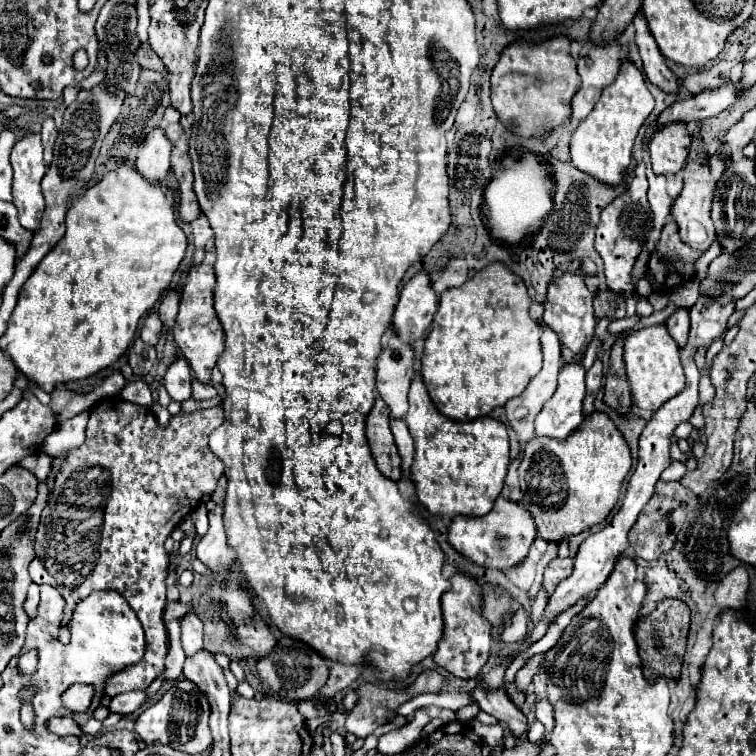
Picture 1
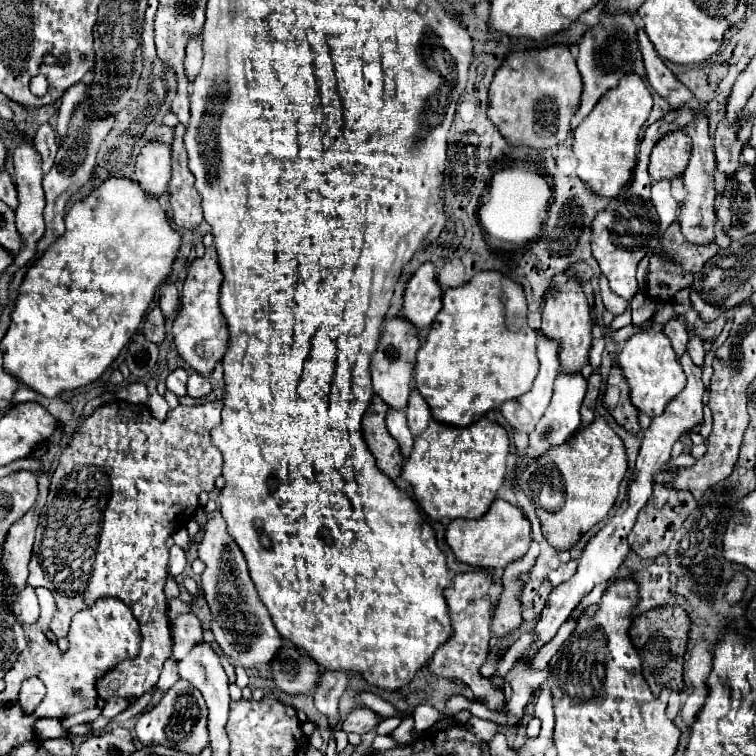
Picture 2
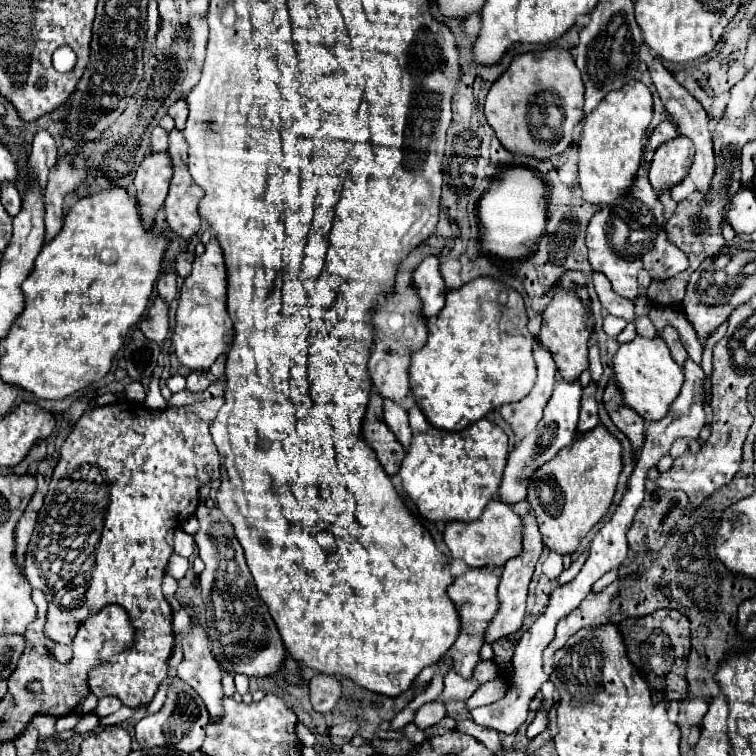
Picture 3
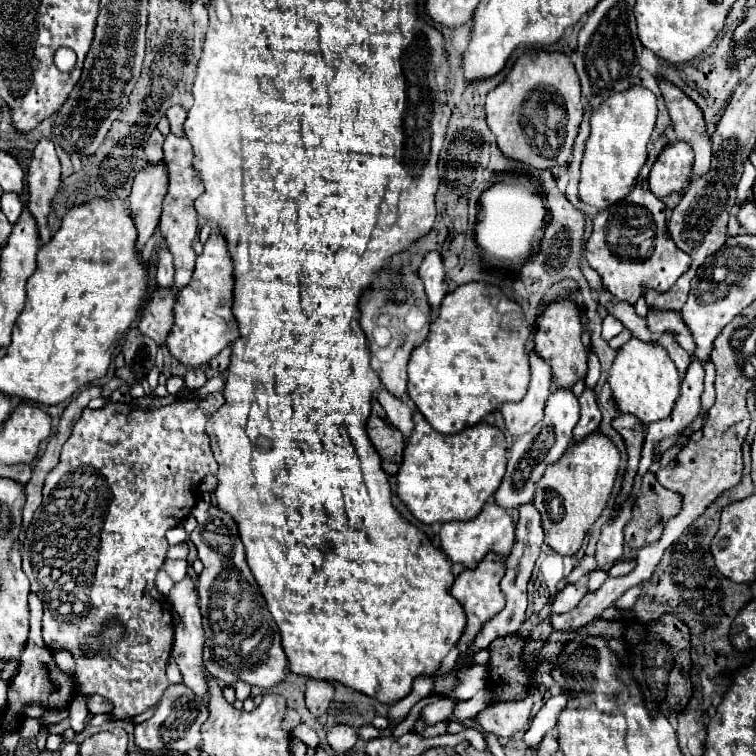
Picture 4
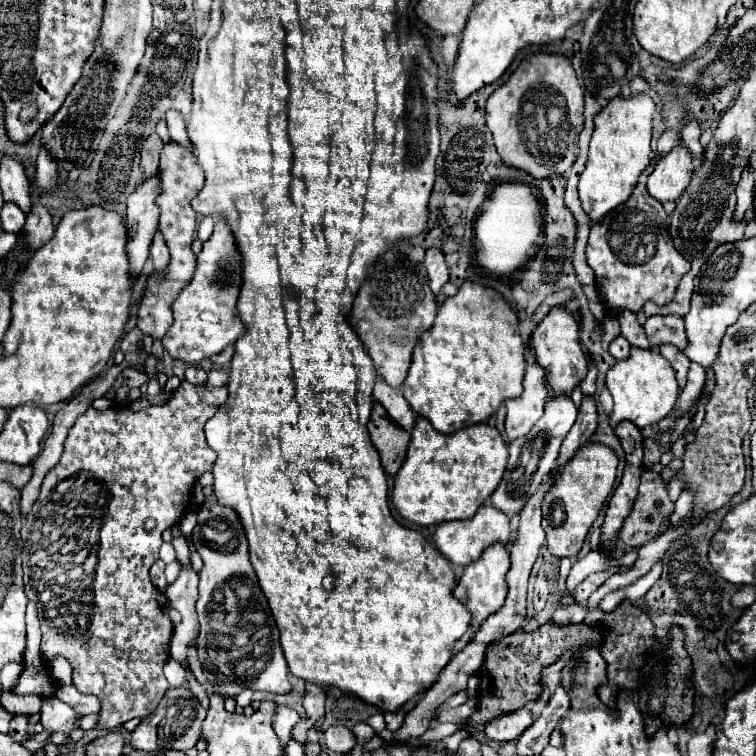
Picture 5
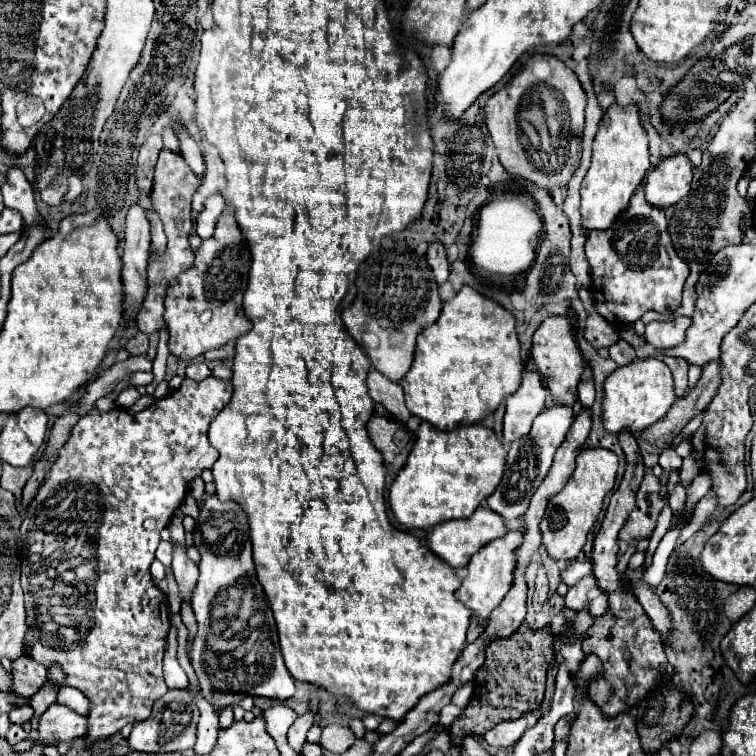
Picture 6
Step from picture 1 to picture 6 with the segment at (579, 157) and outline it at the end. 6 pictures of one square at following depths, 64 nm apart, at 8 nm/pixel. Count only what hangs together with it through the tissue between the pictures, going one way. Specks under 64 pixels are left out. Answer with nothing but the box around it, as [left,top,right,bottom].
[582,106,650,232]

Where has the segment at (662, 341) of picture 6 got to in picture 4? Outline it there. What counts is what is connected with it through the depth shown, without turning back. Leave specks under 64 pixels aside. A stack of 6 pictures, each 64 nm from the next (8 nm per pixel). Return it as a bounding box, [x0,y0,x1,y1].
[646,310,696,354]

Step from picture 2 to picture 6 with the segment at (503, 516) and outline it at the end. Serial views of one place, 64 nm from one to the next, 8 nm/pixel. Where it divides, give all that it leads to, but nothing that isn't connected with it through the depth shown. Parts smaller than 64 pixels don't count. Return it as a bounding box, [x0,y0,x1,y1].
[428,506,506,568]

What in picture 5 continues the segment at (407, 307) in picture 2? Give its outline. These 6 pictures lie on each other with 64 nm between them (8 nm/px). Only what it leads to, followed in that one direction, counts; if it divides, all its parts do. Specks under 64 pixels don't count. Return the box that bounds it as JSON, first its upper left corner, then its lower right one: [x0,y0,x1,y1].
[424,246,448,294]

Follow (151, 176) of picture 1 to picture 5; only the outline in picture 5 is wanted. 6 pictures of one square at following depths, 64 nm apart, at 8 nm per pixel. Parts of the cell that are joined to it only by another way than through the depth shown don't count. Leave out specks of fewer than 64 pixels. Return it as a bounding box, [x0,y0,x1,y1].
[126,180,160,278]

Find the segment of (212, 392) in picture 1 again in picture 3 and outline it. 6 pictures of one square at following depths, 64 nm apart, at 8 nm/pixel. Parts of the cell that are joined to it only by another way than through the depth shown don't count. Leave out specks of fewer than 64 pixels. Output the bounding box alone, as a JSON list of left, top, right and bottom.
[186,372,210,392]

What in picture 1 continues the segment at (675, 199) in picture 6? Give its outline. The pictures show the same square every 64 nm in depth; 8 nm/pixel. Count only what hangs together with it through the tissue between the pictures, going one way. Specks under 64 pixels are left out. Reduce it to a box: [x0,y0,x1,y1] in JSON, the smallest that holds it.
[650,124,692,174]

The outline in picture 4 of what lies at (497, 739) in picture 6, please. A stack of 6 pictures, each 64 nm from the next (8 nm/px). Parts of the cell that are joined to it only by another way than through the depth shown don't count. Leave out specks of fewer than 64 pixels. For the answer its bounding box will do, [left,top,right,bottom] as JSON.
[476,680,536,738]

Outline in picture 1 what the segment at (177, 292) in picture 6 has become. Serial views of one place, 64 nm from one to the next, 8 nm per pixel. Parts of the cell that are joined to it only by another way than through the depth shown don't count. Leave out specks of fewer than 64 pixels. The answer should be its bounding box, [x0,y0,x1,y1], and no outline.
[174,252,224,382]

